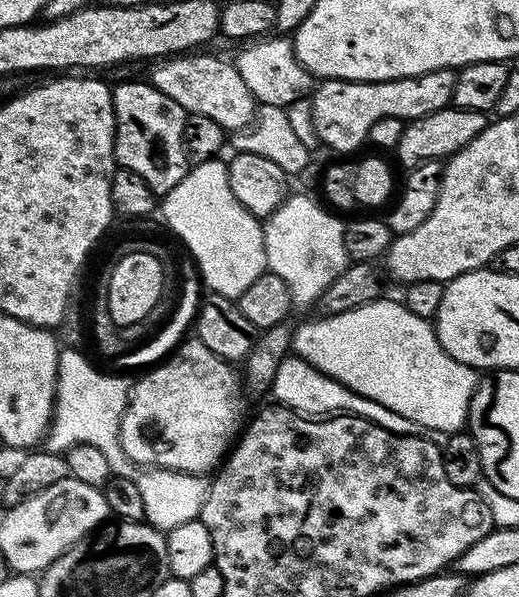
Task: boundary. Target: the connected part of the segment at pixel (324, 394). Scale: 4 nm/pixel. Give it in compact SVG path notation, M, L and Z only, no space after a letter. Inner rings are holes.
M287 356L279 364L275 372L275 380L271 387L280 405L286 406L297 414L306 416L332 416L342 412L354 414L363 420L371 420L379 424L379 428L387 428L392 434L406 434L407 436L422 436L423 431L419 424L407 420L407 416L399 416L399 412L391 412L391 408L383 408L375 400L367 400L359 396L355 391L348 390L343 384L339 384L334 378L328 378L323 372L319 372L310 362L304 362L302 358Z

